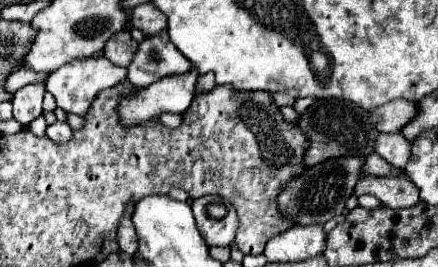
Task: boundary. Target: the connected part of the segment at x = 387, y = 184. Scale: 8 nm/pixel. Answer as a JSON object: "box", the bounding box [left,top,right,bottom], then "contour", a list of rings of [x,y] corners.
{"box":[355,174,419,208],"contour":[[[405,174],[399,176],[365,176],[357,182],[355,194],[373,194],[389,208],[409,208],[419,202],[419,190]]]}

